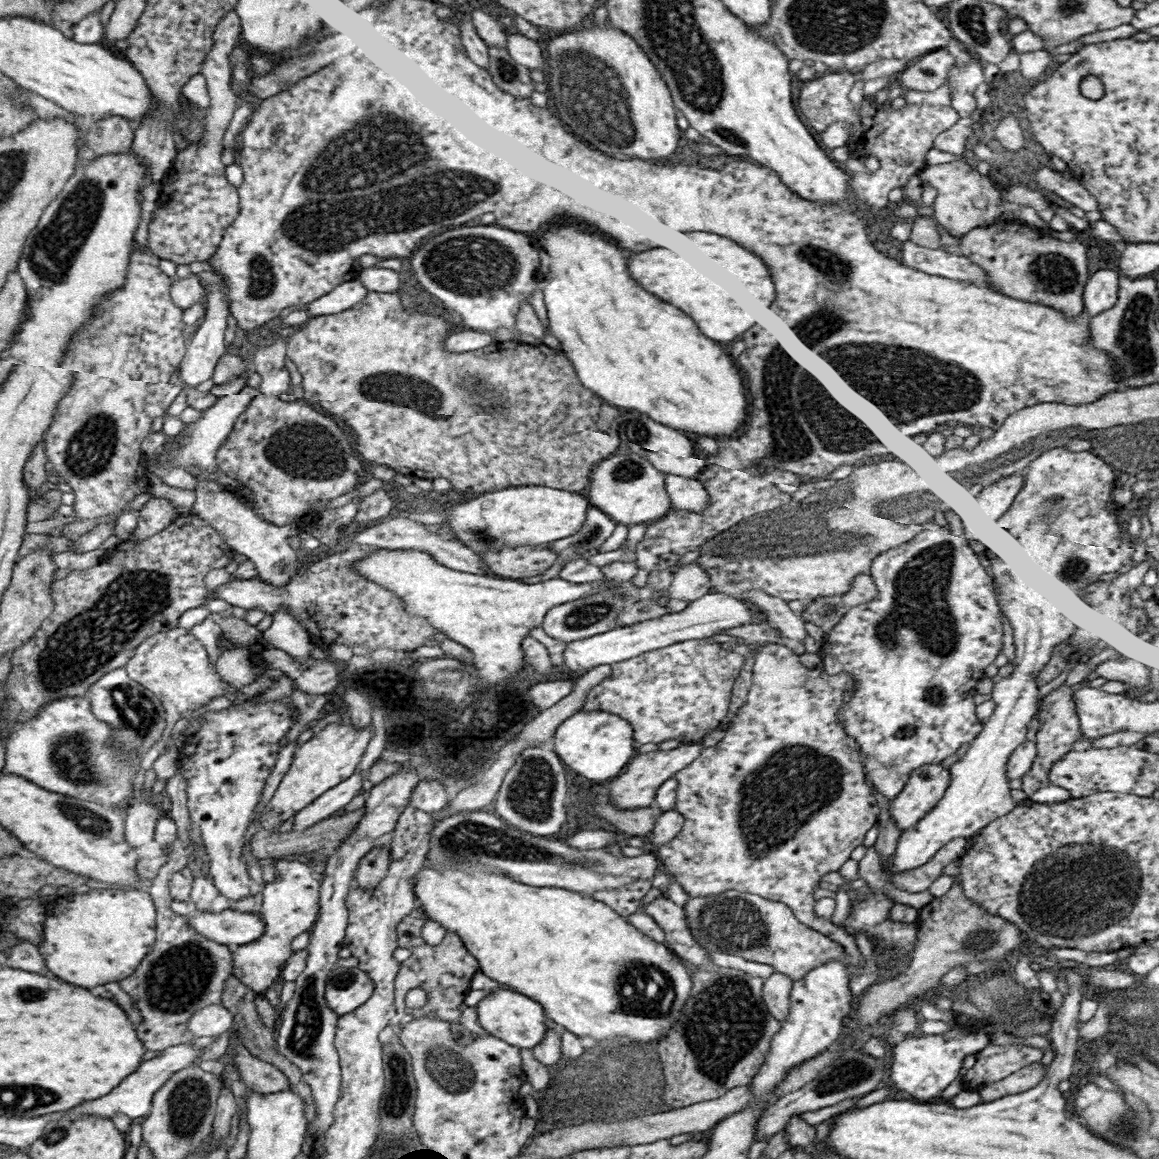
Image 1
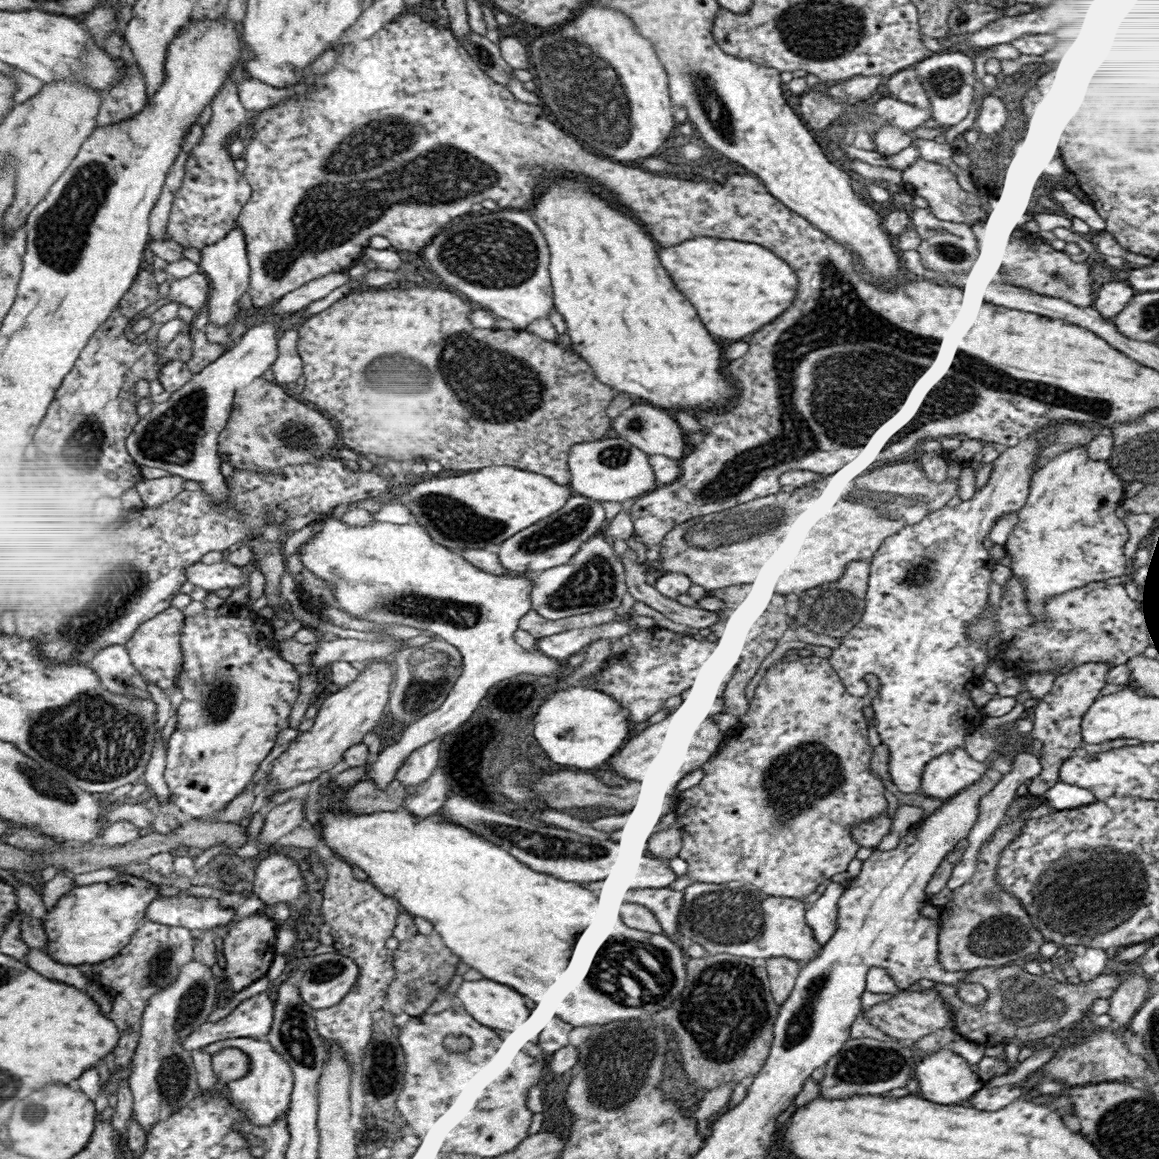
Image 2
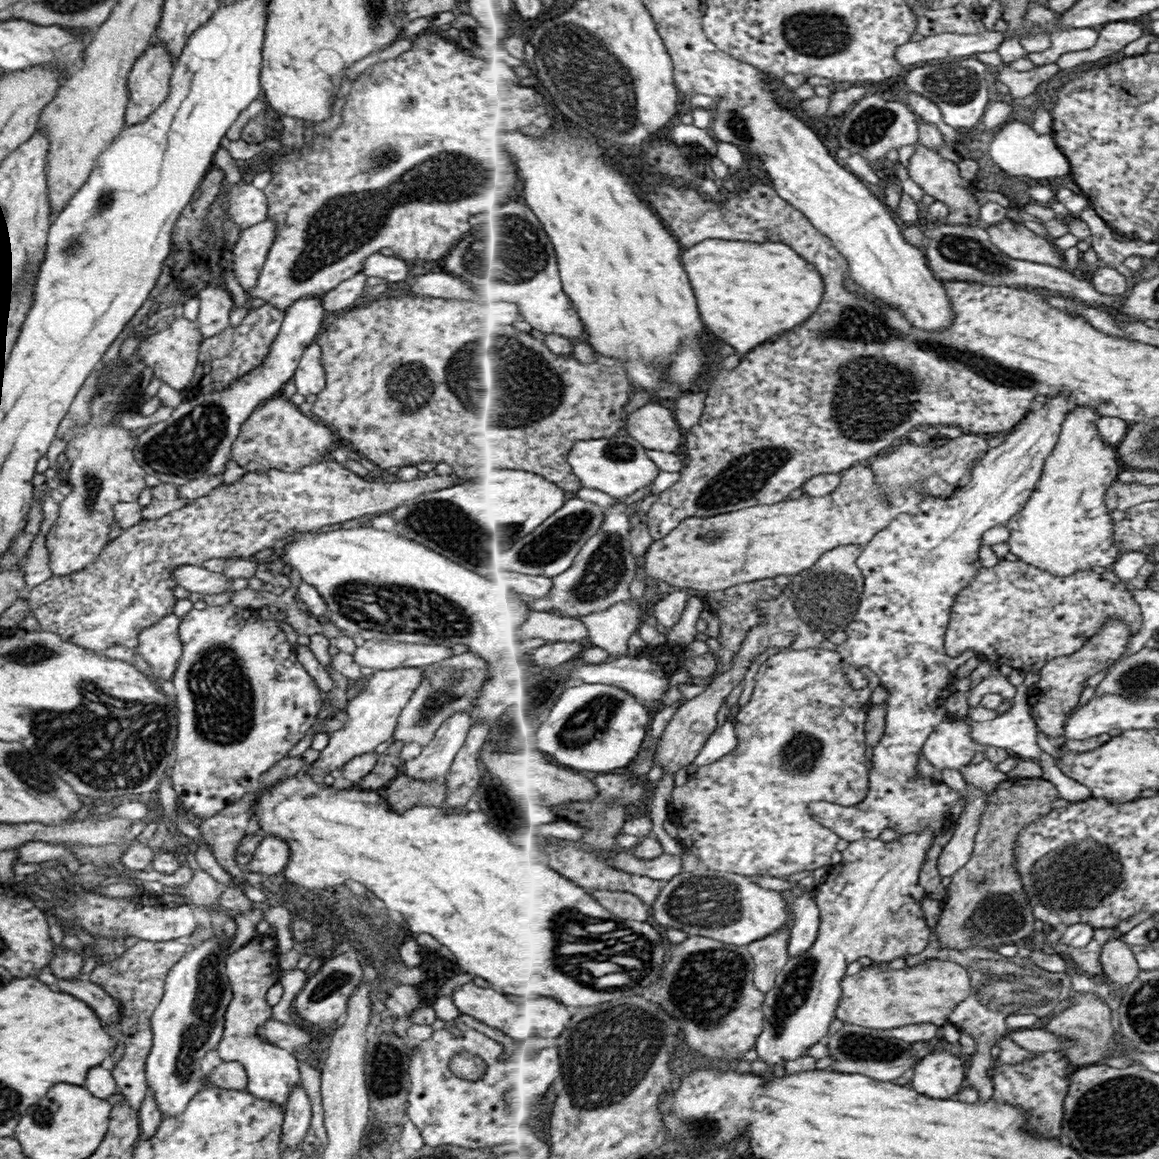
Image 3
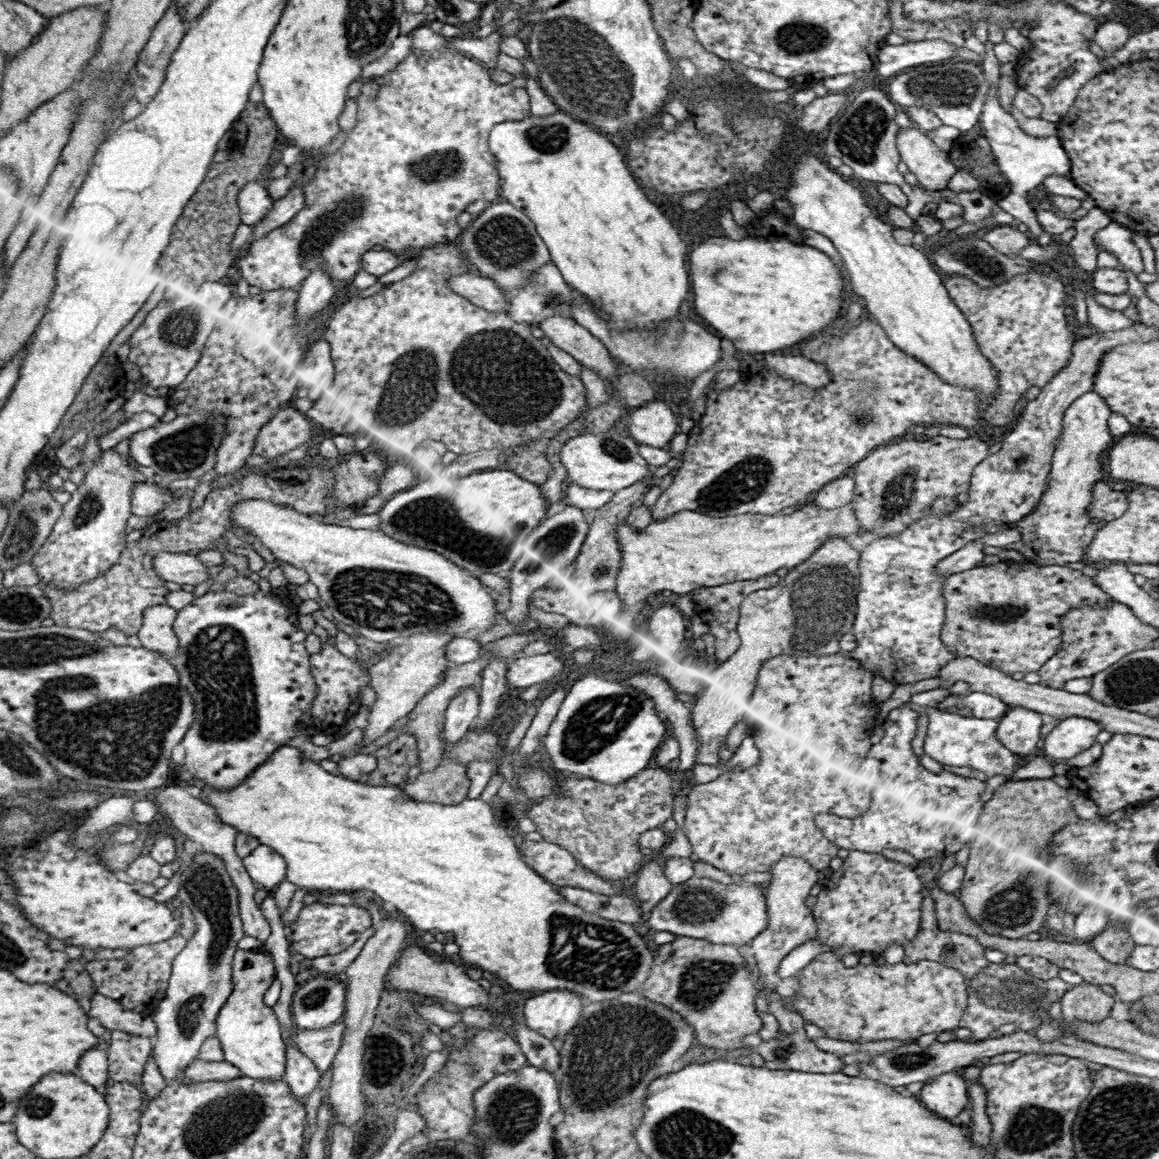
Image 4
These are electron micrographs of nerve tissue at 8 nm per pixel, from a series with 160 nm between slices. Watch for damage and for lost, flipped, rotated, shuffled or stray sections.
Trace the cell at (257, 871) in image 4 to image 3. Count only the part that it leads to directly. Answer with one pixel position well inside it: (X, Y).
(272, 857)

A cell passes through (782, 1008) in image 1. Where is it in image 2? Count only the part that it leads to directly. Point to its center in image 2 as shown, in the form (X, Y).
(781, 972)

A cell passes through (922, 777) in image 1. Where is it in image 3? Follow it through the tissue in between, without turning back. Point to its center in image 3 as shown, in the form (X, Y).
(950, 746)

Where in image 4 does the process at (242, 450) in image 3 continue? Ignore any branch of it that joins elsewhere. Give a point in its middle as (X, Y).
(290, 428)

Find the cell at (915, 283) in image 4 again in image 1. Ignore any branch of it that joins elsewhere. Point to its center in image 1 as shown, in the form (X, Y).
(735, 90)

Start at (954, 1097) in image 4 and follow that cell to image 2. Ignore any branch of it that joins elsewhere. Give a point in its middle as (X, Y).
(946, 1079)

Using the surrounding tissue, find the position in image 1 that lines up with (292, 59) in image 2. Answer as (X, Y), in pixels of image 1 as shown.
(288, 72)

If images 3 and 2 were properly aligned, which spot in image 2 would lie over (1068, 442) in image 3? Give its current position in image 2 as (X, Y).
(1072, 449)

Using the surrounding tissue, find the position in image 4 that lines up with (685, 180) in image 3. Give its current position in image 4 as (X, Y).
(682, 183)

